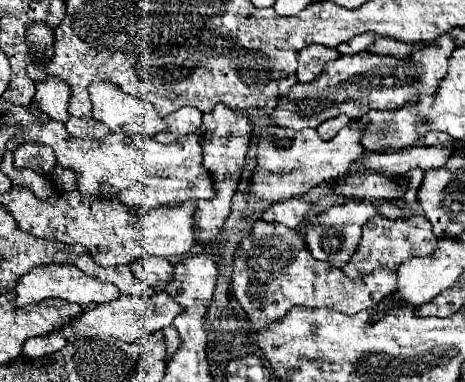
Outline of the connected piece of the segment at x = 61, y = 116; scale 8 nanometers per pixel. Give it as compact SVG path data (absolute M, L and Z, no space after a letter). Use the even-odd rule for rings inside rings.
M50 76L50 78L36 82L34 100L40 104L40 108L46 114L50 114L52 120L66 124L70 120L70 112L68 112L70 94L72 94L72 90L68 84L64 84L64 80Z

